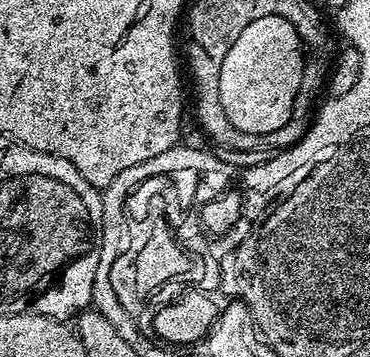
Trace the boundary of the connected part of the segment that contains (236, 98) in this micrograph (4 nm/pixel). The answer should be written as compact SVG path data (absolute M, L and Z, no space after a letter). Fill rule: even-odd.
M264 16L260 20L252 20L234 38L232 48L228 48L228 56L224 56L224 64L220 68L220 104L228 116L228 120L236 130L249 134L267 134L282 130L284 124L292 116L294 101L298 98L298 89L304 81L304 47L302 37L290 23L289 18L280 16Z

